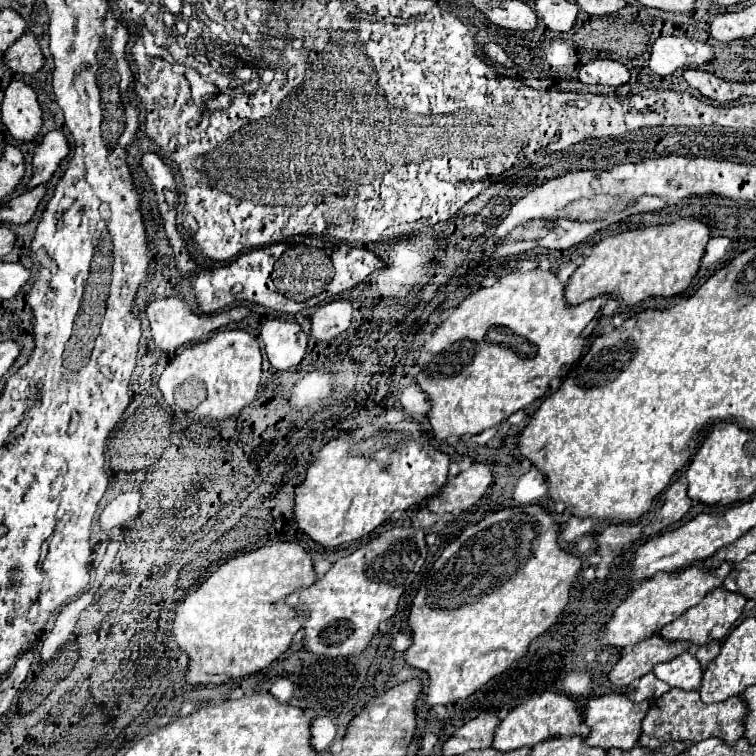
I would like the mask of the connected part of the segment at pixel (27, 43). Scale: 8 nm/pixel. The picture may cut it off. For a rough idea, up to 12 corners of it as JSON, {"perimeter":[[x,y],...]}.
{"perimeter":[[26,30],[2,56],[16,74],[34,74],[44,56]]}

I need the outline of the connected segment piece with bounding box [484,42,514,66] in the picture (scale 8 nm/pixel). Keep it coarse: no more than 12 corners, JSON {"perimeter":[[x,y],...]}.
{"perimeter":[[494,44],[484,46],[484,52],[506,66],[514,66],[514,62],[506,56],[506,52]]}

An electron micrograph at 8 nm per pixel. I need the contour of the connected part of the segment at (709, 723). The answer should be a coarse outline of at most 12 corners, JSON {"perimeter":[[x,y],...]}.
{"perimeter":[[670,688],[650,704],[640,746],[744,736],[742,696],[704,704]]}

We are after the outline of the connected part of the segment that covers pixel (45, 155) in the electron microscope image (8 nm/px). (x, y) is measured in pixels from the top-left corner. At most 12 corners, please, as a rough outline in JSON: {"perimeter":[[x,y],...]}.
{"perimeter":[[60,130],[44,134],[34,148],[28,188],[46,184],[68,154]]}

